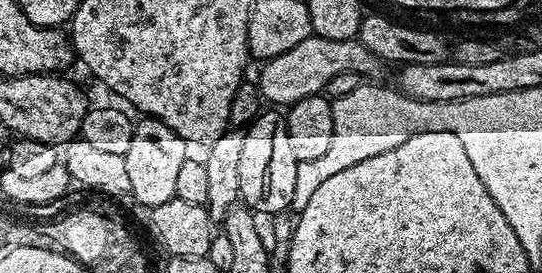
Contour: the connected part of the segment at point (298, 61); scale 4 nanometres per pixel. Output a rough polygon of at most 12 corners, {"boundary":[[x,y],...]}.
{"boundary":[[312,35],[265,62],[271,106],[319,96],[335,75],[374,73],[357,39]]}

